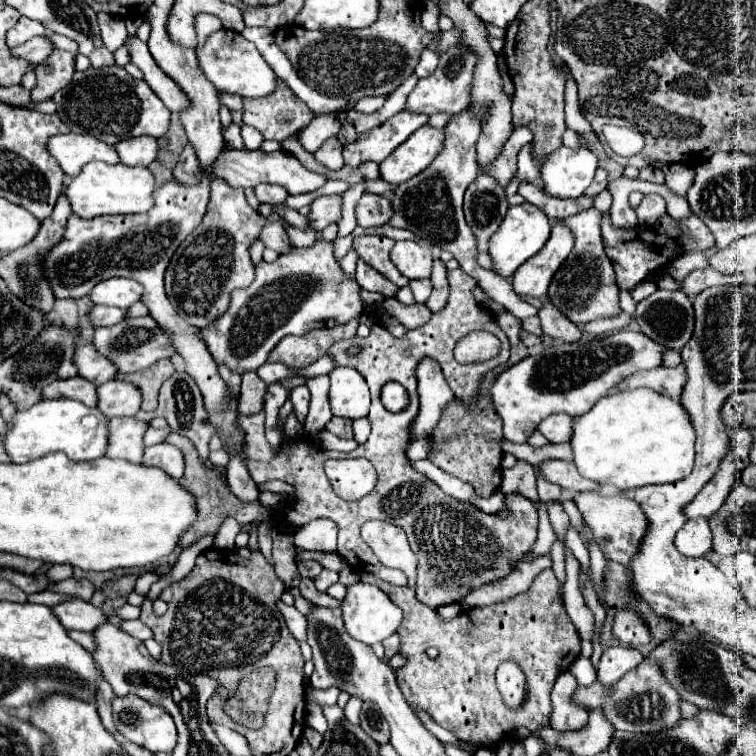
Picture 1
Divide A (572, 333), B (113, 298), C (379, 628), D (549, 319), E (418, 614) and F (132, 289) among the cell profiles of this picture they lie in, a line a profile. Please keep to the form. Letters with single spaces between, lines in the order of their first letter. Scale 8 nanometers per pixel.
A D
B F
C
E

